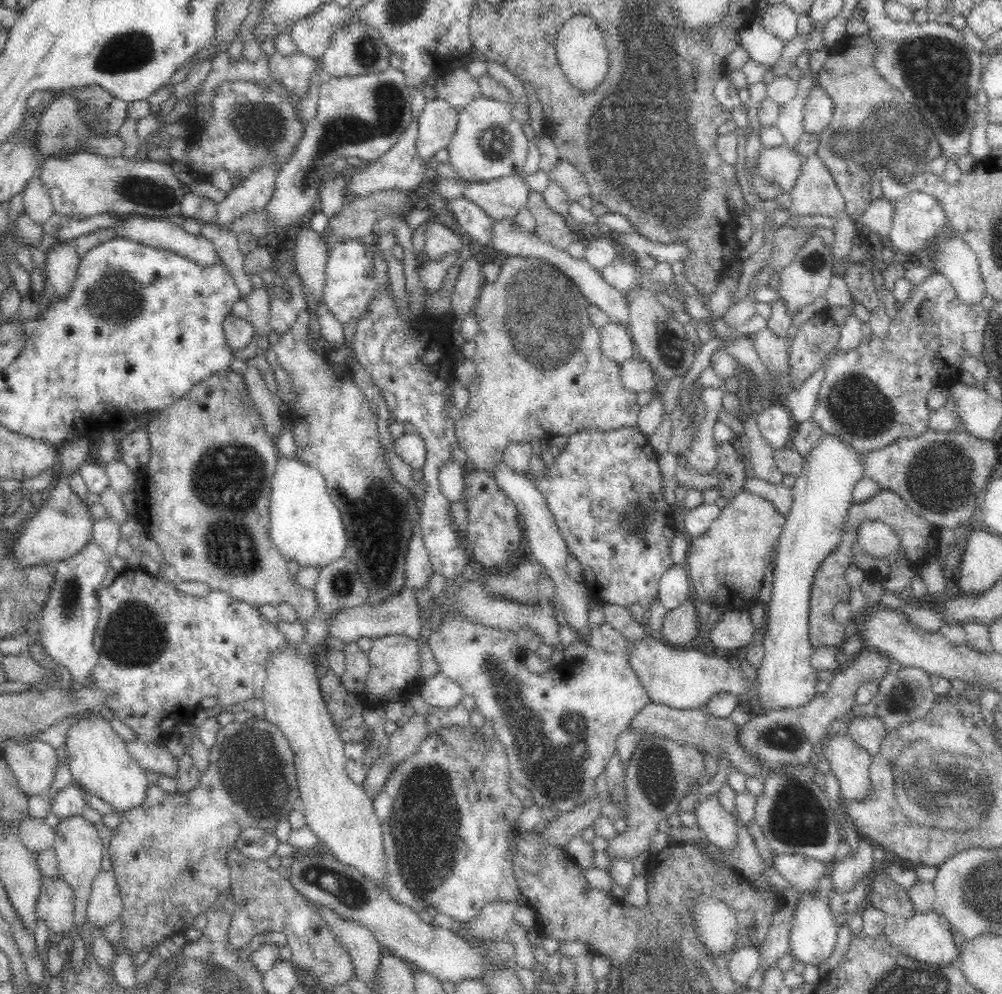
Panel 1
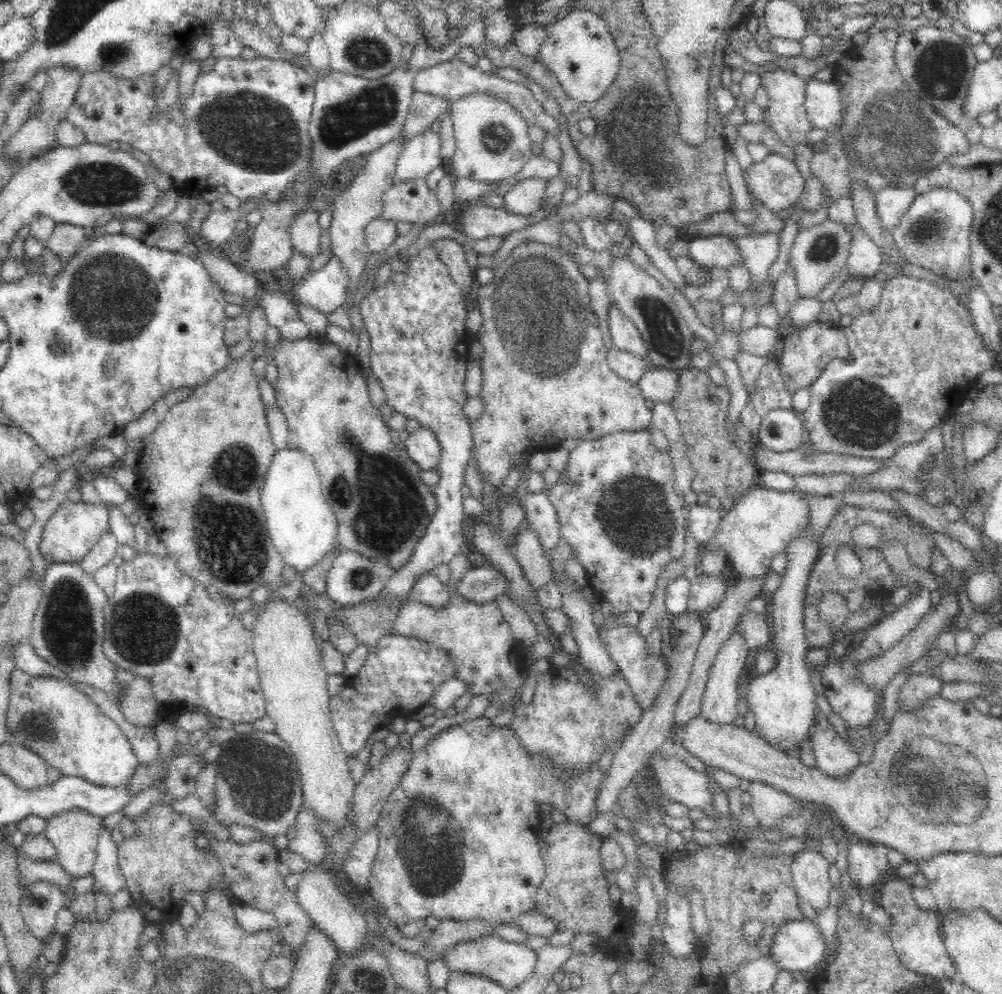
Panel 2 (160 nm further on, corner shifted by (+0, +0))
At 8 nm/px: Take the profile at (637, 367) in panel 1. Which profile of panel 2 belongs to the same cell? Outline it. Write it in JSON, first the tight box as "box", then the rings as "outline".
{"box":[638,368,680,406],"outline":[[[660,368],[646,372],[638,388],[645,400],[672,406],[680,394],[680,372]]]}

